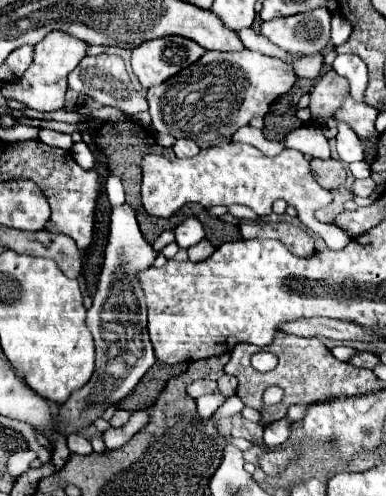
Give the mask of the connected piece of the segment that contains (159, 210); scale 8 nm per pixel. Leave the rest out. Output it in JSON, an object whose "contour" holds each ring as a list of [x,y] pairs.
{"contour":[[[219,143],[219,145],[211,145],[207,149],[201,149],[199,155],[191,157],[191,159],[165,159],[163,155],[145,155],[141,159],[141,169],[143,169],[143,185],[141,185],[141,199],[143,199],[143,207],[147,209],[147,213],[155,215],[155,217],[171,217],[179,207],[183,207],[185,203],[199,203],[205,209],[215,207],[215,205],[247,205],[251,207],[257,215],[269,215],[271,213],[271,205],[275,199],[285,199],[289,205],[293,205],[299,213],[299,221],[309,227],[311,231],[315,231],[317,235],[321,235],[327,243],[329,249],[343,249],[350,241],[343,229],[335,227],[335,225],[320,223],[315,219],[315,209],[325,207],[333,201],[333,193],[323,189],[315,177],[311,175],[309,169],[309,161],[293,149],[283,149],[279,155],[275,157],[267,157],[263,155],[259,149],[255,149],[253,145],[245,145],[245,143]]]}

